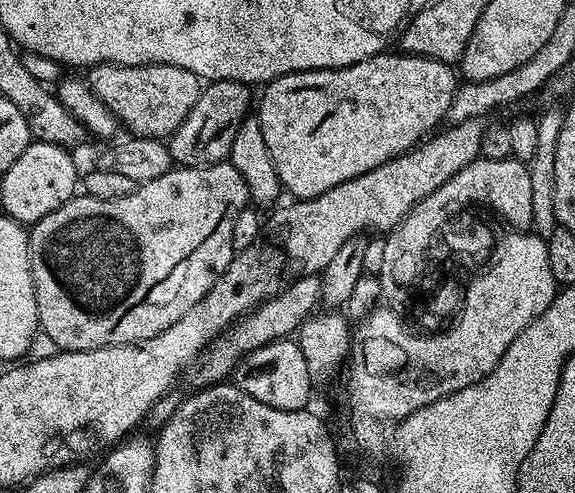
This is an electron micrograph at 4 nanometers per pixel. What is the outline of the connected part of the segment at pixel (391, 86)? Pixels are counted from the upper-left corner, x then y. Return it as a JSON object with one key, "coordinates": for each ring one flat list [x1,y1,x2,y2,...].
{"coordinates":[[387,51,347,68,293,72,269,81,261,89,262,101,259,104,257,101,256,118,264,133,268,154,272,154,276,174,283,189,291,192,291,197,299,200,316,198,324,194,324,190,332,190,332,186,340,186,340,182,348,182,404,154,427,139,446,120,446,111,452,106,454,92,460,83,455,69,432,58,395,52]]}

